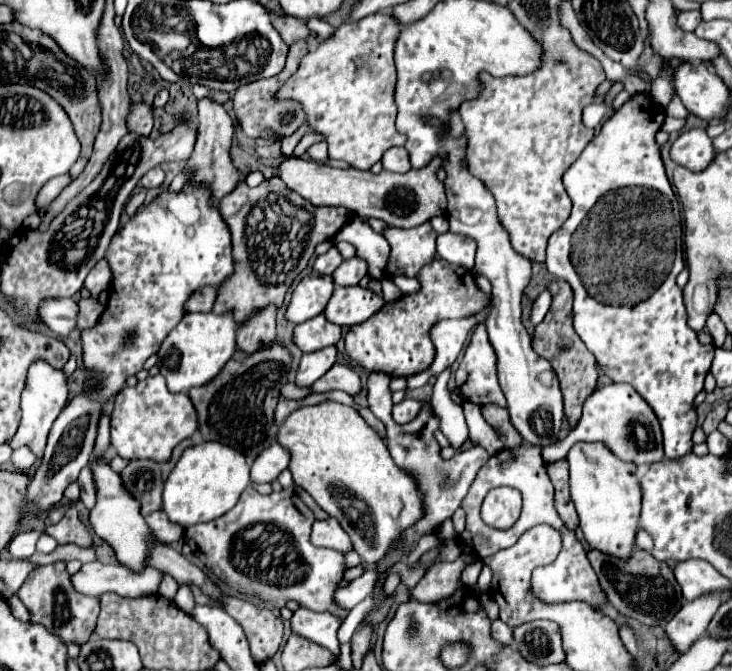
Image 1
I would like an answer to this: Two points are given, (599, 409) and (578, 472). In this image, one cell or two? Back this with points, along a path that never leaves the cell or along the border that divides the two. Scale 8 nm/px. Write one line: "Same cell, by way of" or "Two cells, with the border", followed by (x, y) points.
Two cells, with the border (568, 454), (571, 447), (577, 443), (599, 442), (604, 445), (604, 448), (610, 449), (611, 453), (614, 453), (620, 460), (634, 463), (640, 468)

